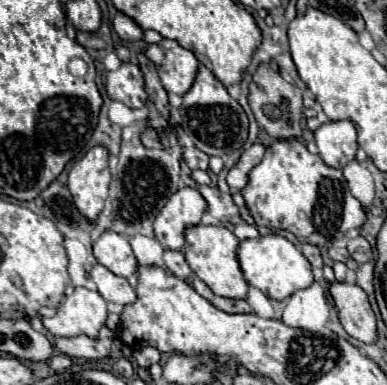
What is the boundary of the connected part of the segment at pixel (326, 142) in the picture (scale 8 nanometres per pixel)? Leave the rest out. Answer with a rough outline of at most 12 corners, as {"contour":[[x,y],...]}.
{"contour":[[350,120],[326,122],[314,132],[320,158],[344,168],[356,156]]}

